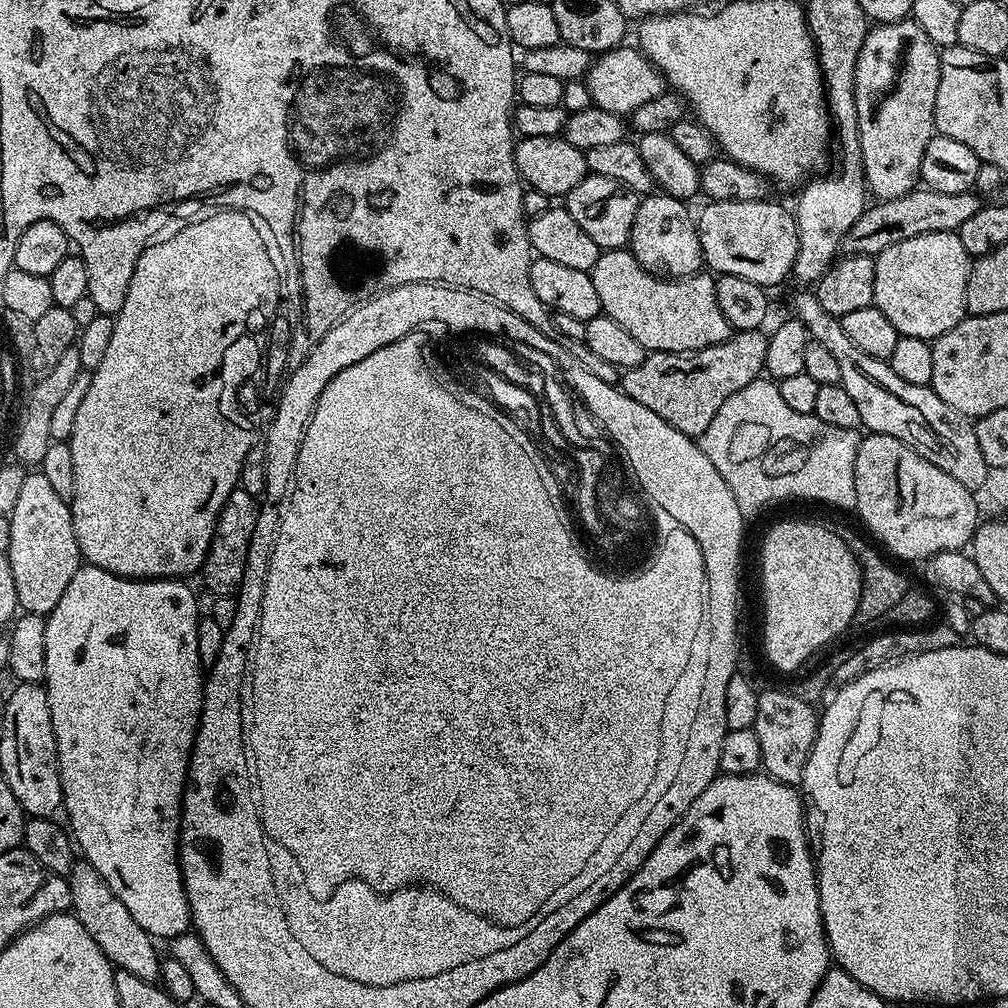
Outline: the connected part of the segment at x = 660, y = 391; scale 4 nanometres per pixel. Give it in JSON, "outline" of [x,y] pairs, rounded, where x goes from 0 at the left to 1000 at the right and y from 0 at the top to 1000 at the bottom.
{"outline":[[[727,328],[721,337],[691,349],[643,349],[633,363],[618,370],[617,387],[641,407],[649,407],[657,419],[665,419],[669,427],[692,435],[708,419],[708,411],[724,391],[732,391],[736,383],[755,376],[761,342],[757,328]]]}

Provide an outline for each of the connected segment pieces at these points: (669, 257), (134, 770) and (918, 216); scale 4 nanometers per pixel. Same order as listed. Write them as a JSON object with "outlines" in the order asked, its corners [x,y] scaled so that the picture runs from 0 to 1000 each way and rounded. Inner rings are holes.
{"outlines":[[[[643,192],[636,197],[629,216],[625,248],[629,256],[656,276],[682,276],[689,274],[698,262],[694,247],[691,219],[683,211],[684,203],[678,198],[660,192]]],[[[84,559],[73,569],[73,573],[69,573],[69,581],[65,581],[62,593],[58,597],[58,601],[54,601],[54,605],[48,608],[44,620],[46,621],[46,669],[44,675],[48,684],[48,691],[50,692],[50,708],[52,709],[52,719],[54,720],[54,728],[56,729],[56,754],[60,758],[60,779],[62,780],[62,788],[63,796],[62,799],[63,809],[67,809],[65,813],[66,820],[69,822],[69,828],[73,834],[74,840],[77,842],[78,848],[86,853],[89,859],[93,859],[93,863],[97,863],[97,867],[101,867],[101,871],[105,875],[105,879],[109,879],[109,883],[113,883],[113,887],[117,887],[117,891],[121,895],[121,899],[125,899],[125,903],[129,903],[129,908],[133,911],[133,915],[137,915],[137,919],[141,919],[141,923],[145,923],[148,929],[152,931],[170,931],[172,929],[180,929],[181,926],[188,924],[190,916],[190,904],[187,899],[187,892],[183,883],[183,872],[179,866],[179,855],[177,852],[177,834],[179,832],[179,797],[183,794],[183,777],[187,774],[187,751],[190,748],[190,737],[194,735],[194,722],[198,719],[198,705],[200,704],[200,696],[202,695],[202,676],[200,670],[200,660],[196,653],[196,621],[199,617],[200,608],[194,604],[194,591],[186,583],[182,574],[173,575],[132,575],[125,571],[114,571],[100,563],[94,563],[91,560]]],[[[910,185],[904,190],[895,192],[886,198],[874,198],[858,205],[856,212],[839,228],[839,236],[835,236],[833,250],[837,254],[864,254],[866,256],[873,253],[875,248],[887,244],[887,240],[899,240],[899,236],[911,236],[911,232],[927,232],[928,230],[948,230],[954,224],[954,220],[959,220],[965,212],[970,212],[974,204],[974,198],[967,189],[955,190],[954,192],[935,192],[926,187]]]]}

